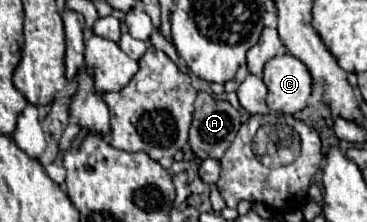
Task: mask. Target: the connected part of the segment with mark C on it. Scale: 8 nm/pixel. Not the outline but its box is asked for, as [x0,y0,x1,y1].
[263,54,311,112]

